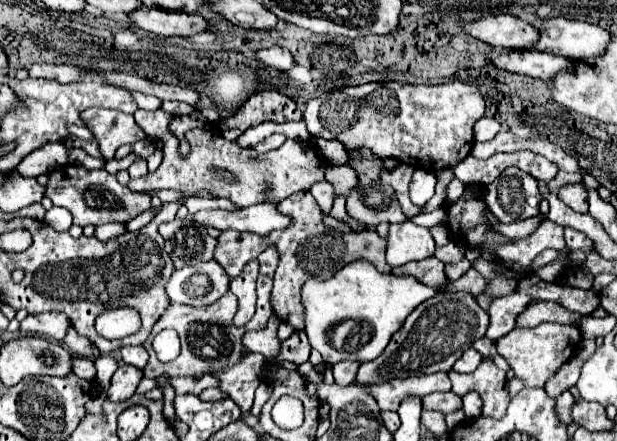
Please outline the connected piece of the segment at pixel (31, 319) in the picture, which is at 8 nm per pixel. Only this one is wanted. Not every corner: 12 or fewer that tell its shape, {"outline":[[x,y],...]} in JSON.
{"outline":[[63,313],[27,315],[19,331],[61,341],[71,321]]}

